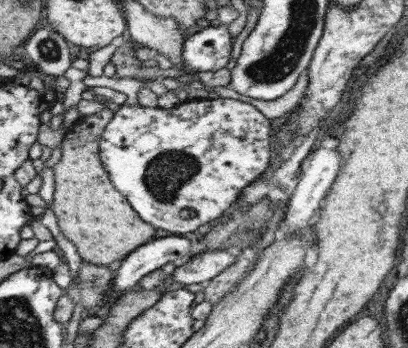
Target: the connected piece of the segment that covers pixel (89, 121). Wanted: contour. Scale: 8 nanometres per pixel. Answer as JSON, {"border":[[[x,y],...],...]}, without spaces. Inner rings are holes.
{"border":[[[104,108],[99,112],[90,115],[81,116],[76,123],[66,129],[62,140],[60,141],[60,160],[54,164],[52,167],[52,172],[54,173],[53,177],[53,197],[51,200],[51,209],[55,214],[56,222],[58,228],[62,235],[67,238],[77,250],[82,261],[85,263],[95,264],[95,265],[107,265],[110,262],[114,262],[114,260],[122,260],[129,252],[132,252],[135,248],[138,248],[141,244],[146,244],[148,241],[152,240],[152,236],[154,236],[154,232],[156,229],[149,224],[146,224],[143,219],[141,219],[136,212],[132,210],[132,207],[128,204],[128,201],[120,194],[114,185],[109,181],[107,173],[104,171],[102,164],[100,163],[99,158],[99,140],[101,137],[101,132],[103,128],[108,124],[108,121],[112,118],[113,112],[112,110],[108,110],[108,108]]]}

